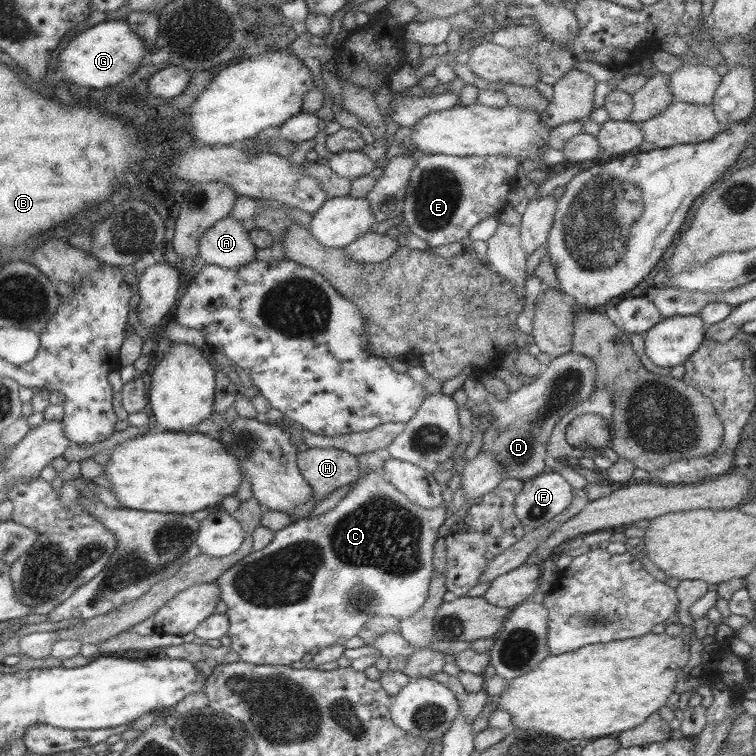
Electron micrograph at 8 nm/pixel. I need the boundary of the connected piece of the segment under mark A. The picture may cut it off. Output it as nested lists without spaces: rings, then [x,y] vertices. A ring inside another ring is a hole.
[[[230,216],[220,219],[200,235],[200,241],[198,241],[198,248],[200,248],[199,260],[227,269],[250,263],[250,261],[254,260],[254,255],[256,255],[258,249],[254,246],[249,231],[248,226],[242,225],[240,221],[236,221]]]

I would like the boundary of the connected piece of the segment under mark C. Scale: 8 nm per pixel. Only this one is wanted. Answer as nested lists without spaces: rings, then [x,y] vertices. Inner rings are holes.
[[[368,470],[367,472],[362,473],[362,477],[357,478],[356,485],[342,498],[337,504],[335,508],[332,508],[331,511],[328,511],[322,515],[318,515],[314,518],[306,517],[305,519],[300,519],[297,521],[292,521],[290,525],[288,525],[283,530],[280,530],[274,534],[273,540],[266,546],[263,550],[259,552],[252,552],[248,554],[247,558],[242,558],[237,564],[234,564],[231,568],[228,568],[216,581],[215,584],[220,588],[220,599],[228,605],[228,610],[226,610],[226,615],[228,616],[230,627],[228,631],[228,636],[231,638],[231,647],[234,649],[234,652],[238,653],[239,660],[243,660],[244,662],[249,662],[250,664],[257,665],[284,665],[284,666],[292,666],[293,662],[301,661],[302,656],[304,654],[308,654],[308,652],[312,652],[314,649],[318,648],[318,650],[323,649],[325,646],[332,646],[332,644],[344,644],[346,640],[352,638],[352,636],[356,636],[360,630],[364,627],[366,622],[369,622],[372,618],[376,616],[384,616],[398,618],[399,621],[404,618],[411,618],[423,605],[426,601],[426,598],[429,594],[430,589],[430,580],[432,577],[433,568],[433,551],[435,543],[437,542],[437,533],[438,529],[444,522],[446,522],[446,518],[449,518],[446,513],[446,504],[444,501],[440,503],[440,505],[436,506],[435,509],[427,509],[423,506],[418,506],[416,503],[413,503],[403,492],[400,492],[391,482],[388,482],[384,477],[383,471],[374,471]]]

